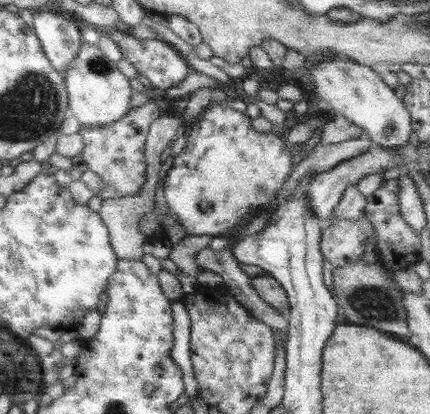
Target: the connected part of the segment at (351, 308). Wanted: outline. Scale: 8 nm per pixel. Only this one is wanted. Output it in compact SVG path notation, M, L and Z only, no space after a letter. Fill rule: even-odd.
M360 260L332 269L332 285L335 300L342 308L343 318L351 324L378 329L381 333L399 340L407 340L411 333L407 329L406 312L402 303L400 286L392 279L392 273L385 270L377 261L363 264Z

